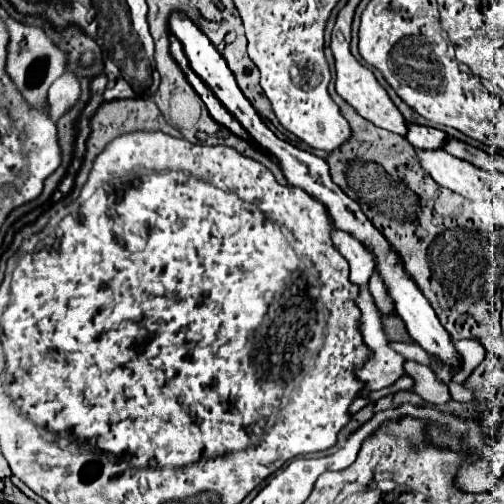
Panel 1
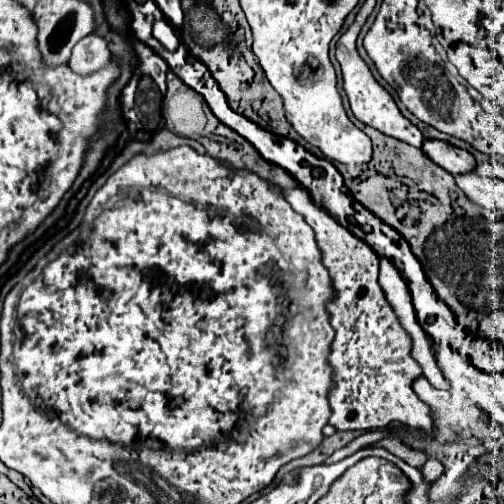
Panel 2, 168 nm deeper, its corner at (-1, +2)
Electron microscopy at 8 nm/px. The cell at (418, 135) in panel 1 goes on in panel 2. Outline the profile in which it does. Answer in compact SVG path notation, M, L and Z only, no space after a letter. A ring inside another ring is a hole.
M426 139L422 143L422 151L442 169L446 169L448 173L468 173L474 171L476 161L474 157L466 151L460 149L456 145L450 145L446 141L438 141L438 139Z

